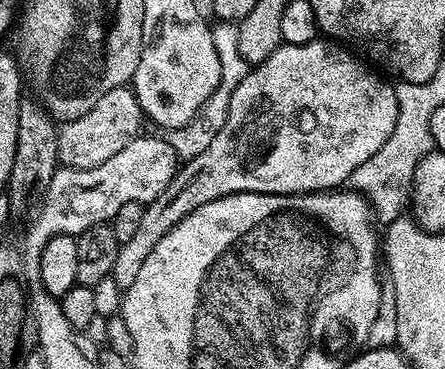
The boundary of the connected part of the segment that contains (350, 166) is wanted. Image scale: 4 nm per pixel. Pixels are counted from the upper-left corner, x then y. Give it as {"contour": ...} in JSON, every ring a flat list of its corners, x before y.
{"contour":[[316,39,304,45,280,44,279,48,273,51,273,55,269,55,264,61,260,61,258,65,248,68,245,79,241,79,241,83,237,83,237,91,233,91,233,99,229,99,229,115,225,115,225,127,221,127,221,131,217,131,217,139,213,139,213,143,209,143,209,147,205,147,205,151,201,151,201,155,195,157,199,160,199,177,197,177,197,183,195,183,191,195,187,195,187,191,181,193,179,199,169,203,165,207,165,211,155,221,151,221,150,211,149,215,143,215,141,227,137,227,137,235,132,235,128,241,120,244,117,263,113,263,113,271,110,275,116,281,117,289,125,291,129,287,133,287,133,279,137,275,137,271,141,271,141,263,145,263,145,259,149,259,149,251,153,251,153,247,157,247,159,240,177,223,181,223,181,219,185,219,185,215,189,215,197,207,201,207,205,203,216,201,222,197,228,197,234,193,298,195,316,191,331,191,347,182,357,167,360,167,371,156,377,154,381,147,385,147,385,139,389,139,389,135,393,135,393,127,397,127,397,95,395,94,395,85,390,80,380,76,374,68,371,68,371,70,366,69,366,67,371,68,364,64,350,48,344,47,339,43,332,43,327,39]]}

